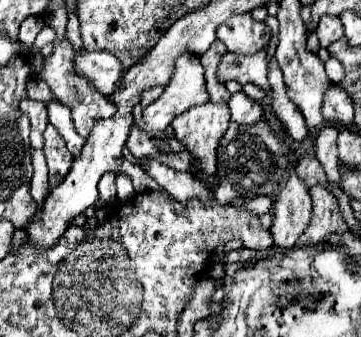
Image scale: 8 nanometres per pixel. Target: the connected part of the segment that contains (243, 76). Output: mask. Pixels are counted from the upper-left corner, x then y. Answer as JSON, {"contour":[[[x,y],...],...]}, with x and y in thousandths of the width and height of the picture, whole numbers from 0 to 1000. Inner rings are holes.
{"contour":[[[729,142],[723,154],[701,160],[701,166],[668,166],[668,160],[640,160],[629,154],[612,172],[601,226],[612,246],[626,246],[634,237],[695,237],[701,249],[723,255],[740,267],[740,279],[751,285],[756,267],[740,243],[740,166],[734,166],[740,142]]]}

